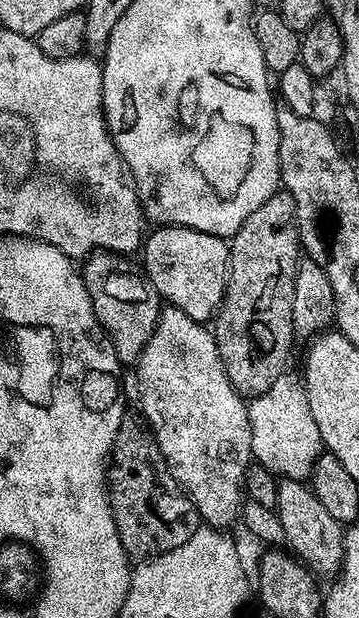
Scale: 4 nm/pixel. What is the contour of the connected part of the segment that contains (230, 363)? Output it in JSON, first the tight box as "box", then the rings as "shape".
{"box":[214,189,302,397],"shape":[[[283,189],[275,191],[270,197],[270,201],[266,201],[266,205],[258,205],[258,209],[254,209],[254,213],[250,213],[250,217],[246,217],[246,221],[242,221],[242,225],[237,229],[236,234],[230,239],[230,270],[228,273],[228,288],[224,291],[224,303],[221,304],[219,311],[214,316],[214,336],[216,339],[216,349],[220,354],[220,359],[224,362],[226,373],[230,377],[230,381],[234,385],[234,389],[240,395],[245,397],[258,396],[266,393],[279,379],[280,375],[285,374],[288,363],[288,354],[292,351],[292,339],[294,340],[294,332],[292,330],[292,310],[294,309],[294,277],[296,276],[296,265],[302,258],[302,248],[300,245],[300,229],[296,225],[296,202],[289,191]]]}

